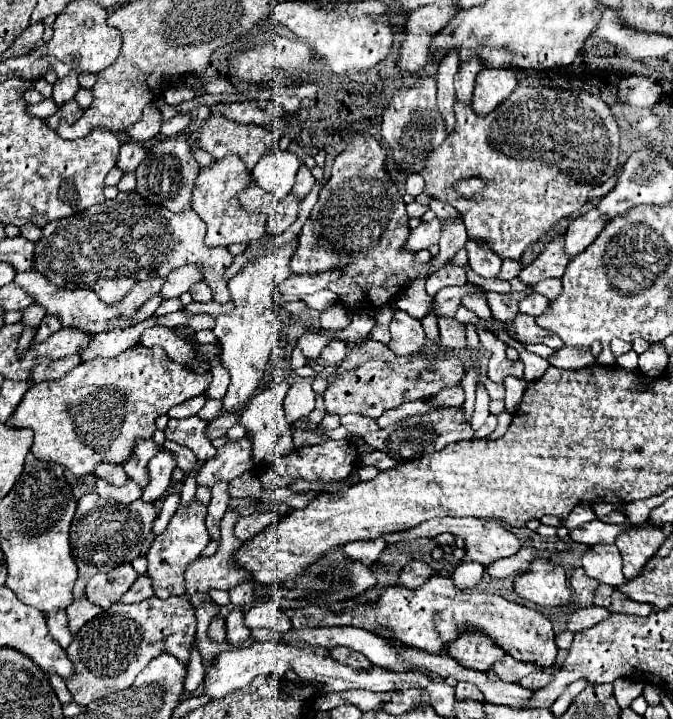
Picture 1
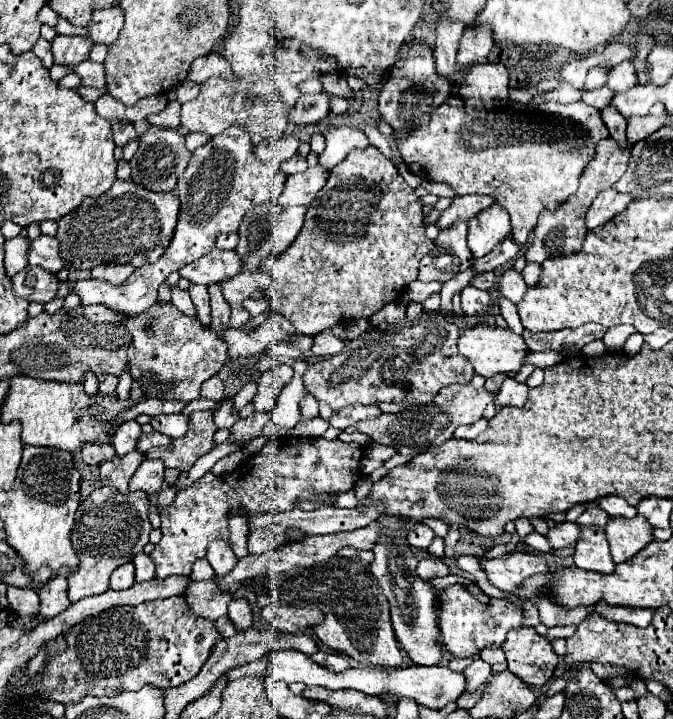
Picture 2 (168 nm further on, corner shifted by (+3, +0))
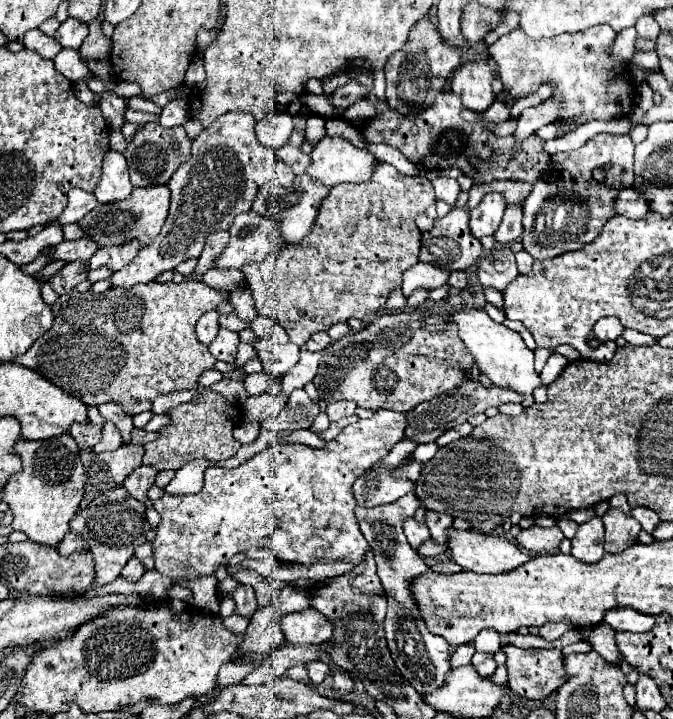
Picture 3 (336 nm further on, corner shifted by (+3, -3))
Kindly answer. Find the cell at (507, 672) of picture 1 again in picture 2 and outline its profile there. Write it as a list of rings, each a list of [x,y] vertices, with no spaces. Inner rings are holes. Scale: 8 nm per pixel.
[[[490,645],[490,647],[484,647],[484,649],[480,651],[480,659],[488,661],[490,665],[494,665],[494,663],[500,663],[500,661],[504,661],[504,651],[502,651],[500,647],[494,647],[494,645]]]

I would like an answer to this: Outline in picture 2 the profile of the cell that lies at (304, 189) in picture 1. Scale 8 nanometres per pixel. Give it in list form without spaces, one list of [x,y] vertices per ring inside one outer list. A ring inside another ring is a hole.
[[[296,155],[296,157],[292,157],[292,159],[288,159],[288,161],[282,163],[282,171],[288,173],[288,175],[302,173],[306,167],[308,167],[308,163],[306,163],[306,159],[300,157],[300,155]]]

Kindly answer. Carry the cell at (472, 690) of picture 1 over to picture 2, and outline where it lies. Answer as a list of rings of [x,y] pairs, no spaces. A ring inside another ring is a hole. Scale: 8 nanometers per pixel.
[[[474,659],[466,669],[464,669],[464,675],[466,675],[466,681],[468,681],[468,693],[472,693],[472,691],[476,691],[486,679],[488,679],[488,675],[492,673],[492,667],[486,663],[486,661],[482,661],[482,659]]]

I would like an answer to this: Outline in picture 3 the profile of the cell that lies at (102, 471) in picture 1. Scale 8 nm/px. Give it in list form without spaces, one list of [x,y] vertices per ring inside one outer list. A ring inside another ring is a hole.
[[[88,422],[88,424],[74,424],[70,428],[70,436],[76,440],[80,452],[86,452],[86,450],[92,450],[98,442],[100,442],[100,426]]]

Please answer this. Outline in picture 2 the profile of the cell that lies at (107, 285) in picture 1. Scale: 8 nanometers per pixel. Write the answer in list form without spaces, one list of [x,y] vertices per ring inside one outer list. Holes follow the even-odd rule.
[[[106,263],[106,265],[98,265],[98,267],[90,269],[90,275],[94,279],[106,279],[106,281],[112,281],[112,283],[120,285],[120,281],[128,279],[132,275],[132,271],[134,271],[134,267],[130,263],[124,263],[124,265]]]

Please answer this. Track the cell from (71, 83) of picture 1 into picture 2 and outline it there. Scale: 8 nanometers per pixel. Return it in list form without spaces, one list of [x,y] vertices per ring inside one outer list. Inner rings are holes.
[[[56,35],[52,39],[52,53],[54,63],[58,65],[76,65],[88,59],[92,41],[88,37],[76,37],[76,35]]]

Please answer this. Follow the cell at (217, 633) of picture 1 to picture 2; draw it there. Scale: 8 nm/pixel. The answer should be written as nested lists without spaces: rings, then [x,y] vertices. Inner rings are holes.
[[[220,617],[220,619],[216,619],[214,625],[216,625],[216,629],[220,629],[220,633],[224,633],[224,637],[234,637],[234,635],[238,633],[236,627],[234,627],[234,623],[232,623],[228,617]]]

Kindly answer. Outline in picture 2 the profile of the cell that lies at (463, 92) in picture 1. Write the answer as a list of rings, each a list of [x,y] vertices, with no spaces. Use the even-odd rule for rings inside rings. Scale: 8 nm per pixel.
[[[488,23],[466,25],[458,45],[458,57],[456,57],[458,67],[466,73],[466,69],[470,69],[474,63],[484,63],[492,45],[494,37],[492,37],[492,27]]]

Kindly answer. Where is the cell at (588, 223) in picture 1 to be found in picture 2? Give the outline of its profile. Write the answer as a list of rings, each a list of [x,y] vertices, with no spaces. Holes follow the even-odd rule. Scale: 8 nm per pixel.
[[[606,189],[602,193],[598,193],[598,197],[594,199],[588,215],[586,215],[586,225],[588,229],[600,227],[606,221],[614,219],[616,215],[620,215],[630,203],[632,203],[632,195],[630,193],[620,193],[616,189]]]

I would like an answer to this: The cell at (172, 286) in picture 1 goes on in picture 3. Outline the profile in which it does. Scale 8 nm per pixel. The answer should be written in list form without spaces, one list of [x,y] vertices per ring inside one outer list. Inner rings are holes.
[[[254,212],[238,214],[230,228],[230,242],[216,258],[214,268],[242,270],[246,264],[262,262],[274,252],[278,254],[282,248],[280,242],[280,226],[274,218],[268,220]]]

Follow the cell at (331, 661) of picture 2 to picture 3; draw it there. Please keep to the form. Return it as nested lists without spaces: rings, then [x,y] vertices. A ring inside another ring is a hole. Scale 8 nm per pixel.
[[[312,660],[312,662],[306,664],[306,668],[308,668],[308,676],[310,676],[312,684],[320,684],[320,682],[324,682],[332,674],[330,664],[326,664],[322,660]]]

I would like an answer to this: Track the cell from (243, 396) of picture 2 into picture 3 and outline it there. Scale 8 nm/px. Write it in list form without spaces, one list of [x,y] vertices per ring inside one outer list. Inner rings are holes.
[[[262,370],[262,372],[258,372],[258,374],[250,374],[250,376],[246,376],[246,380],[244,380],[246,392],[248,392],[250,396],[262,394],[270,384],[272,384],[272,380],[266,376],[266,372],[264,372],[264,370]]]

